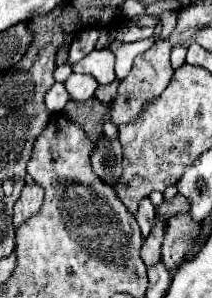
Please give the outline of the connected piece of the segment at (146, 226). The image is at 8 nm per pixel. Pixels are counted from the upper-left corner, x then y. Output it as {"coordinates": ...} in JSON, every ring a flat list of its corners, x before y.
{"coordinates":[[143,199,139,203,139,211,137,211,135,219,137,219,137,223,139,223,141,231,143,231,143,237,147,237,151,233,153,225,155,225,155,207,153,207,153,203,149,199]]}

